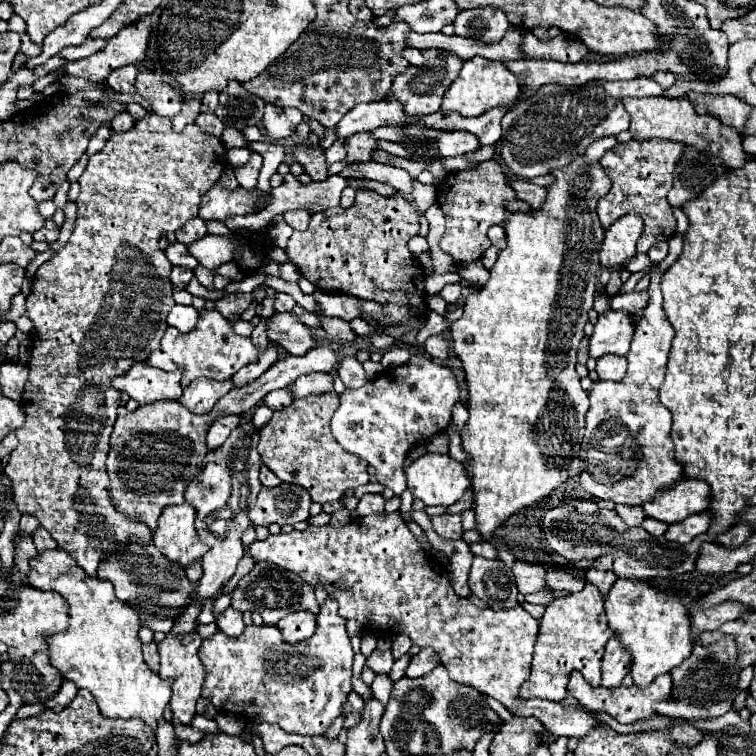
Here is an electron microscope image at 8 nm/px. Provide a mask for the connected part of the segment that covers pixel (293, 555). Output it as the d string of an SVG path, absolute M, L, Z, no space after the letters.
M400 513L360 517L342 529L324 525L268 535L264 541L254 541L248 551L254 561L286 567L312 587L322 583L338 601L344 619L354 619L366 625L368 631L384 637L406 633L414 645L432 647L454 681L498 699L514 715L538 717L556 737L578 739L598 725L590 713L576 707L562 707L560 703L542 699L522 699L518 695L530 675L538 621L520 605L492 611L476 607L470 599L462 599L460 603L460 597L450 585L448 569L432 555L428 559L428 553L406 527Z

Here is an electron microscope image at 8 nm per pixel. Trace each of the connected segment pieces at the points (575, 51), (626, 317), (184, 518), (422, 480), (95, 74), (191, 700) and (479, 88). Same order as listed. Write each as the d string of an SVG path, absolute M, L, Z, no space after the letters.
M530 31L524 33L524 51L532 57L556 59L560 63L578 63L588 55L586 45L582 45L582 41L572 35L558 35L548 43L540 43L536 37L530 35Z
M608 311L598 317L594 335L590 337L590 357L598 359L608 353L628 355L634 335L632 315L626 311Z
M186 503L162 509L152 541L170 561L180 563L182 567L194 563L208 549L196 535L194 509Z
M426 453L408 469L408 489L426 505L452 505L470 487L468 471L448 453Z
M150 17L124 27L116 37L108 39L108 45L86 57L66 65L66 73L74 77L84 77L88 81L104 81L114 69L124 65L138 65L146 59L148 39L152 33Z
M170 633L158 643L158 653L160 653L160 677L162 679L170 679L172 681L172 699L170 699L170 707L176 719L180 719L182 723L190 723L192 717L196 715L196 701L200 697L202 691L202 683L204 683L204 667L198 659L198 647L202 643L202 637L196 633L188 633L186 637L170 637Z
M472 57L468 61L464 61L464 67L462 67L460 75L448 87L440 111L442 113L458 111L464 117L478 117L480 113L484 113L486 109L492 109L496 105L514 103L518 99L518 95L520 95L518 77L514 73L510 73L502 61L490 61L490 59L484 59L484 57Z

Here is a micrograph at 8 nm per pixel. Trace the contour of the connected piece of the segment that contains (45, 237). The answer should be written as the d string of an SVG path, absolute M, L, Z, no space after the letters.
M46 219L46 225L40 231L33 233L32 237L34 241L51 244L52 241L58 239L58 227L56 227L56 223L52 219Z

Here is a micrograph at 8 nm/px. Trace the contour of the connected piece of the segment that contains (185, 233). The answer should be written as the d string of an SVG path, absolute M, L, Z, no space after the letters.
M200 217L196 219L190 219L186 225L182 225L182 229L176 231L176 239L180 243L192 243L192 241L198 241L206 235L206 221L202 221Z

